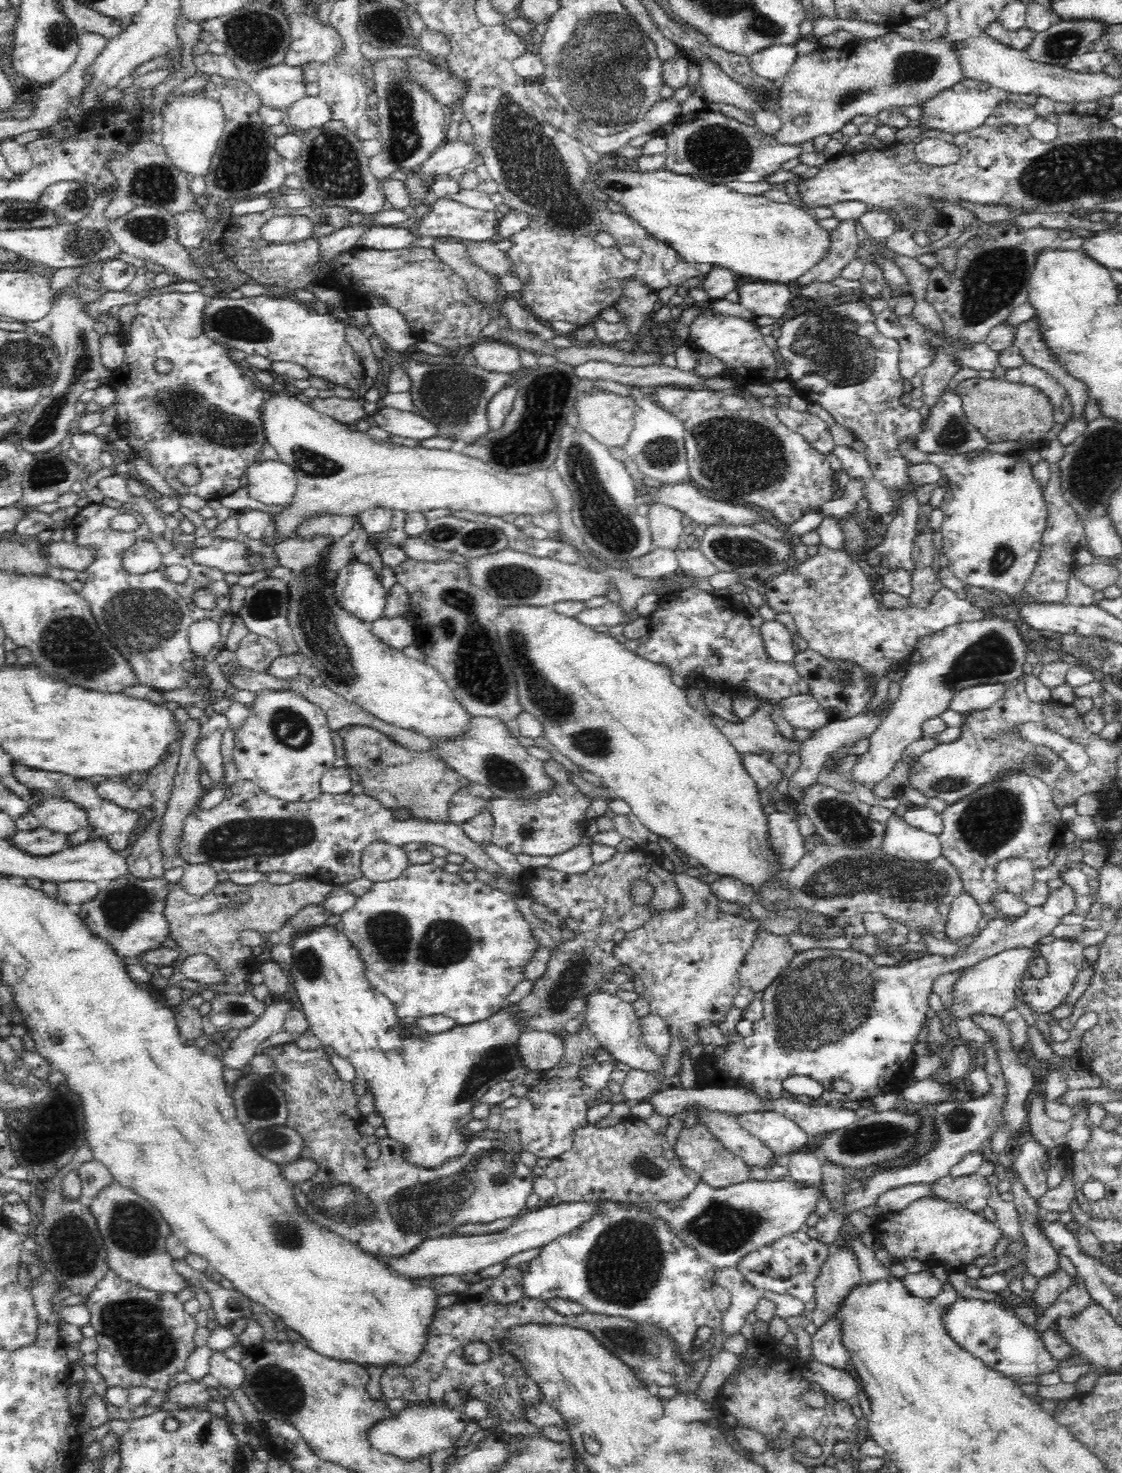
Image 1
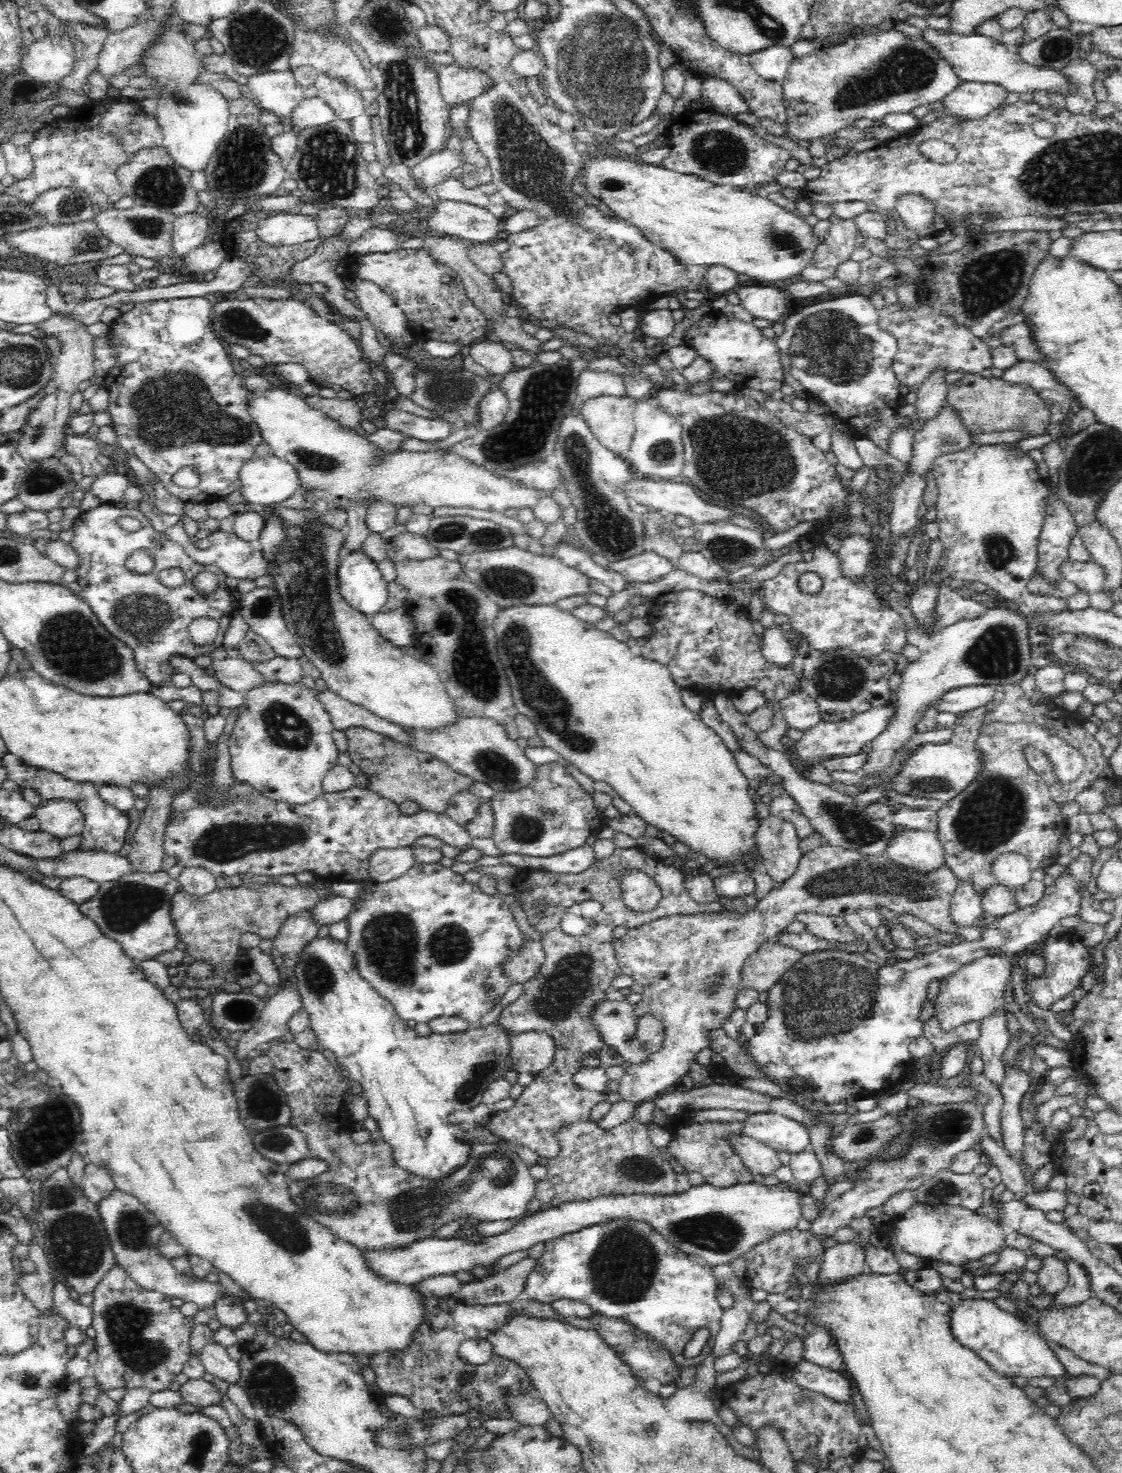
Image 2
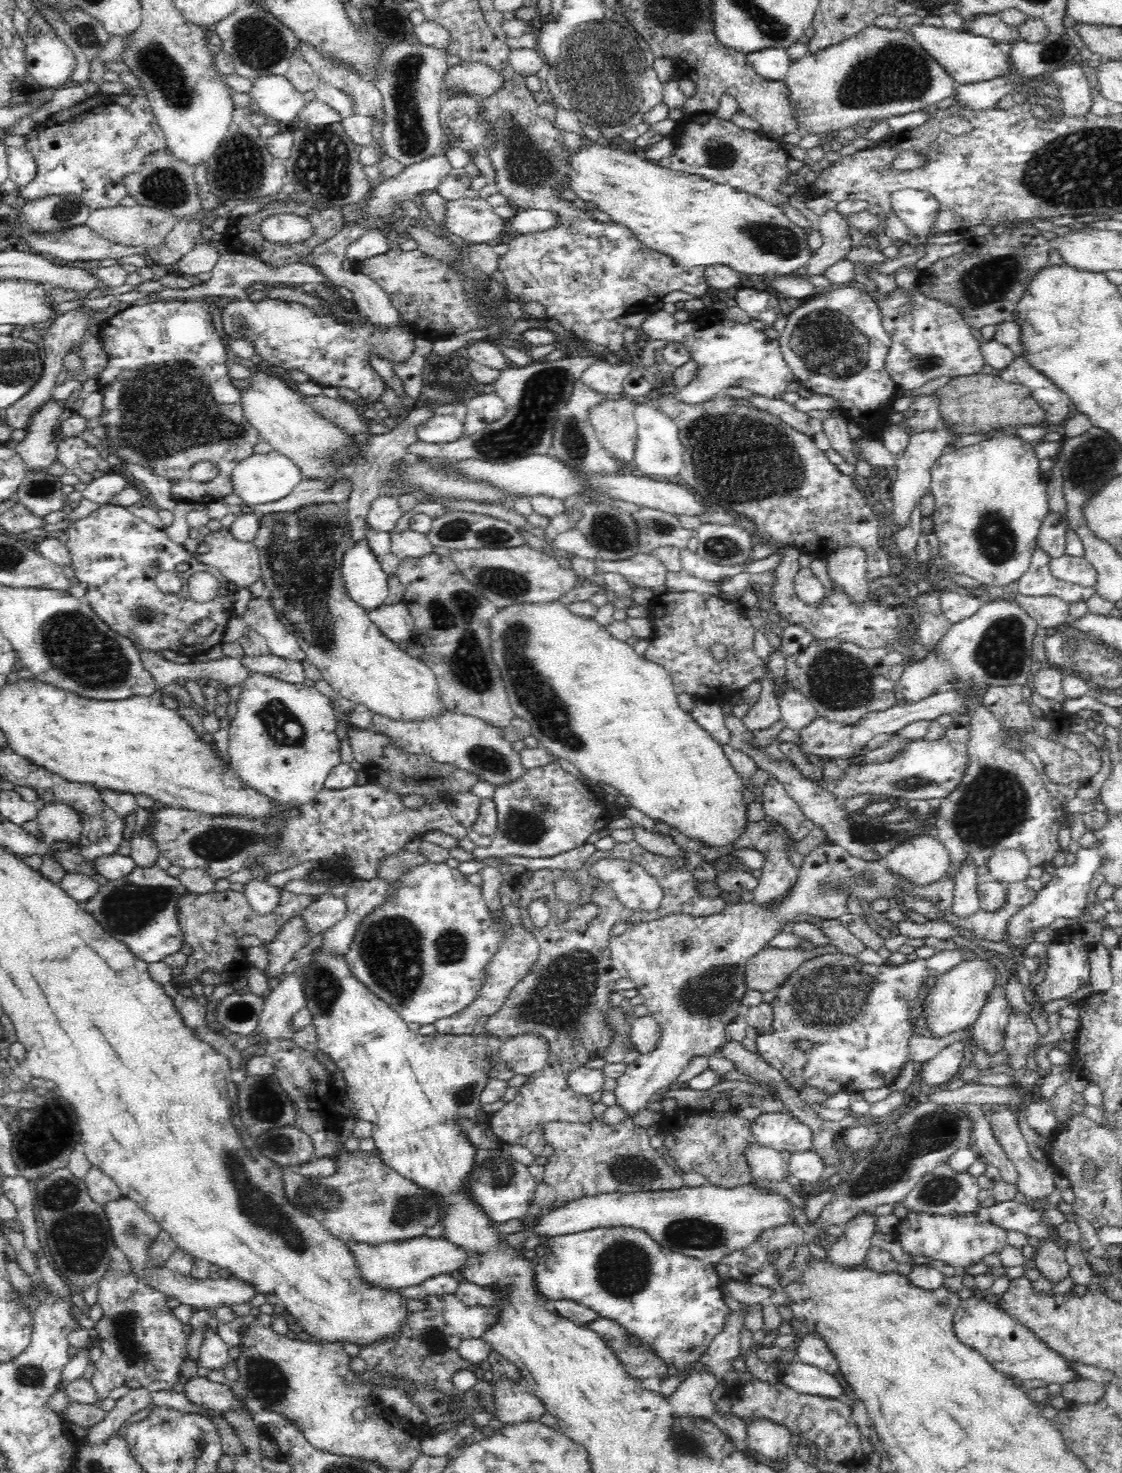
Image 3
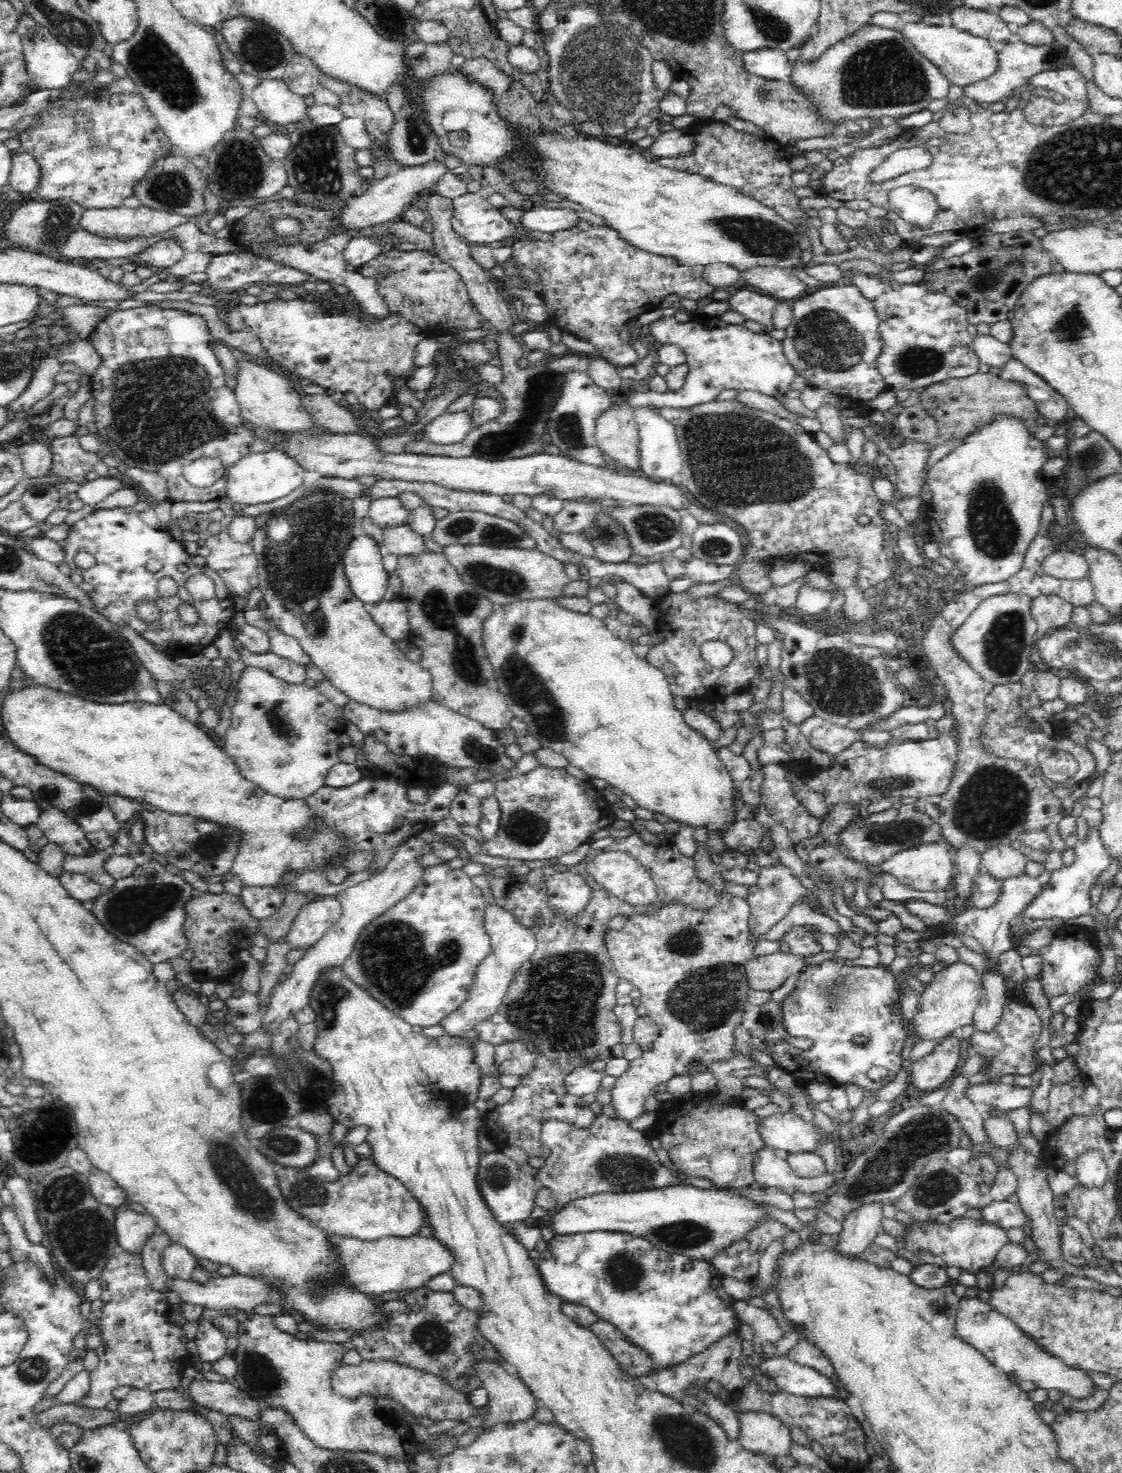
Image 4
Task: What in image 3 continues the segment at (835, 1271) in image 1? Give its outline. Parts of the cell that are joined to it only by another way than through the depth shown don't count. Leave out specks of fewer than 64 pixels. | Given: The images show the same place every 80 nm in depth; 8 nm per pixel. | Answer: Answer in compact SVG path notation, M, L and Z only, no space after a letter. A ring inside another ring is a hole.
M860 1212L850 1222L846 1222L844 1234L832 1240L827 1249L828 1261L833 1264L854 1268L864 1265L867 1251L871 1248L870 1242L876 1232L876 1214Z

